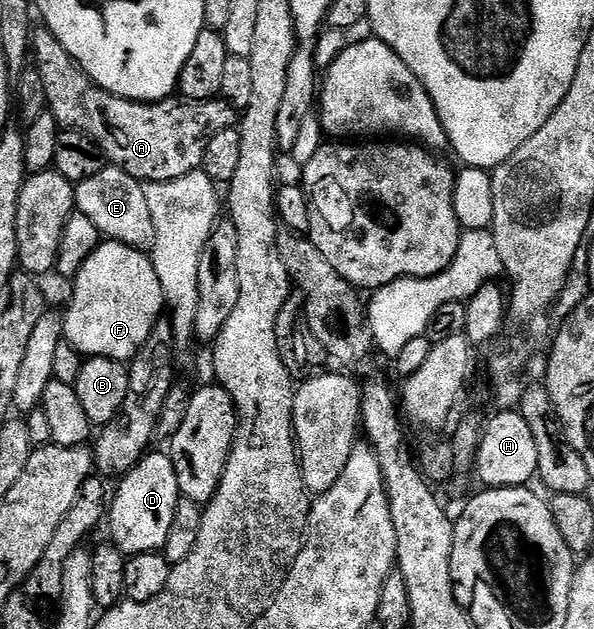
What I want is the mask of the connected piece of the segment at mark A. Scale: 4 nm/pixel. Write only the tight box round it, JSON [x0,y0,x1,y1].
[30,26,240,184]

